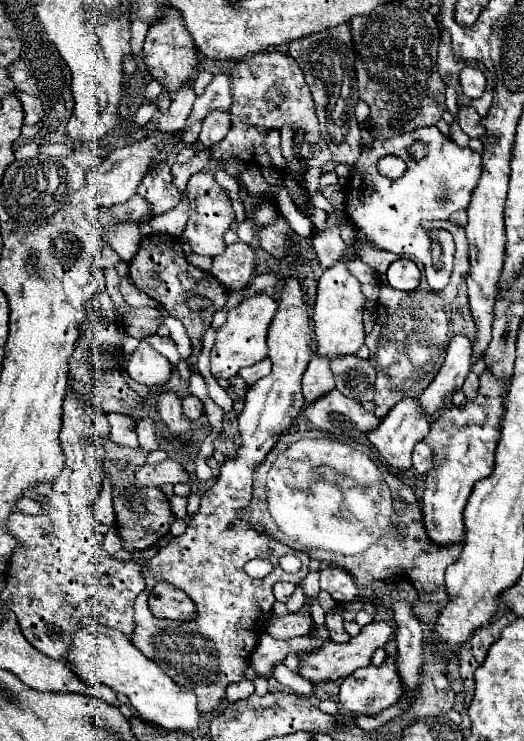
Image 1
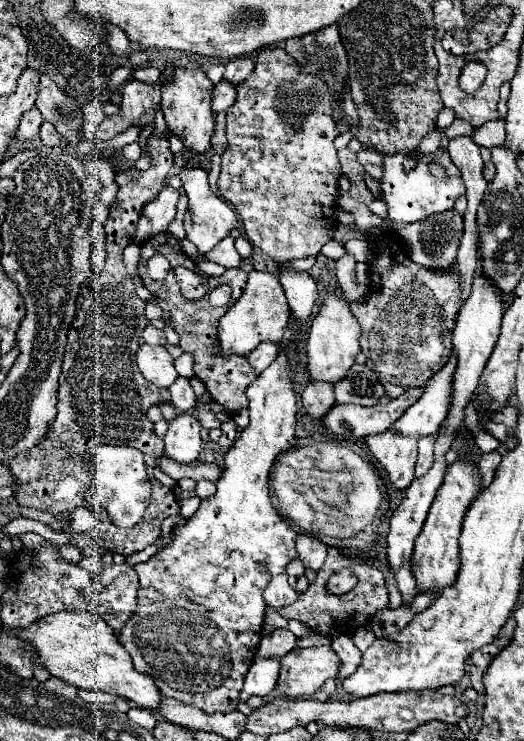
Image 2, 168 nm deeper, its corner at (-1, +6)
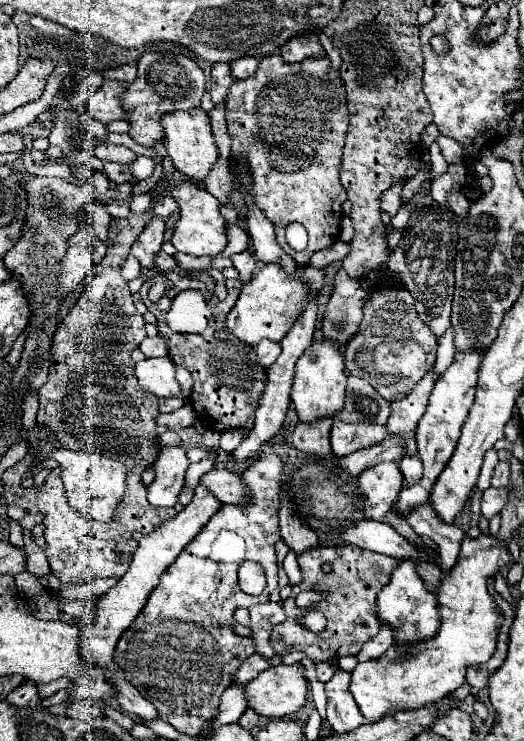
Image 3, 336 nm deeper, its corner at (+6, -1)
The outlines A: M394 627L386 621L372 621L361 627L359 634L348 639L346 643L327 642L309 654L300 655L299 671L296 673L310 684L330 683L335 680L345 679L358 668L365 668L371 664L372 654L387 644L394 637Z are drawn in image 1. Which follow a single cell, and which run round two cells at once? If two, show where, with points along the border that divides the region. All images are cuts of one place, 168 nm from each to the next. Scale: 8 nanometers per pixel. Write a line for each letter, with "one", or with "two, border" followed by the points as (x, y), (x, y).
A: one

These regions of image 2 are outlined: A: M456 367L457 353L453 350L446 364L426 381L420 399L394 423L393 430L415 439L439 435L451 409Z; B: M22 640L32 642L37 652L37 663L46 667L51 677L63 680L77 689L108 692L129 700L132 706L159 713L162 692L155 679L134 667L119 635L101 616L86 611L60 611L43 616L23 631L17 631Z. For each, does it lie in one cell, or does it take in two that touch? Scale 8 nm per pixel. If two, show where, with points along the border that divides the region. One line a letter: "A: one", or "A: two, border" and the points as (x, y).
A: one
B: one

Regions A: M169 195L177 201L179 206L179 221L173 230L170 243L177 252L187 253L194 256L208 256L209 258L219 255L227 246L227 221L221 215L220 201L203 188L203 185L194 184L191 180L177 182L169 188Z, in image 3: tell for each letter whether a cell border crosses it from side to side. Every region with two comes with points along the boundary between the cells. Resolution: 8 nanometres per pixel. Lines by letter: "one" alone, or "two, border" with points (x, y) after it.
A: one

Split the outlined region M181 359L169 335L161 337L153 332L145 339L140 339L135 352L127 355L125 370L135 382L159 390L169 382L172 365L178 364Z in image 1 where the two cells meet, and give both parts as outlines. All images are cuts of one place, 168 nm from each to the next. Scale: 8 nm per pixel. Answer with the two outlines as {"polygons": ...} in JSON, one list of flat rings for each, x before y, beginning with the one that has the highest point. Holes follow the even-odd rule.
{"polygons":[[[155,332,152,335,145,337,145,341,148,342,148,345,151,345,153,350,159,352,159,354,163,354,169,359,170,365,178,364,179,360,181,360,181,356,177,351,177,347,175,346,175,342,171,340,168,336,161,337]],[[140,339,139,347,125,358,125,370,135,382,158,390,169,382,171,367,169,359,153,350,145,339]]]}

